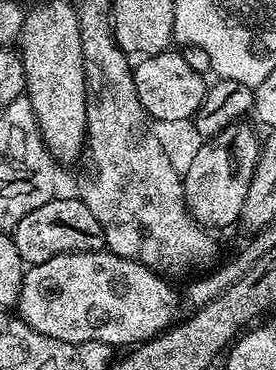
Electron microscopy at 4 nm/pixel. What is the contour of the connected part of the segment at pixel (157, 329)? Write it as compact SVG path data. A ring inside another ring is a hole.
M104 248L59 254L25 269L20 285L18 314L27 326L54 340L105 342L113 348L132 348L157 338L181 317L180 298L172 291L172 286L167 280L167 277L161 276L151 267L144 266L134 259L123 258Z

